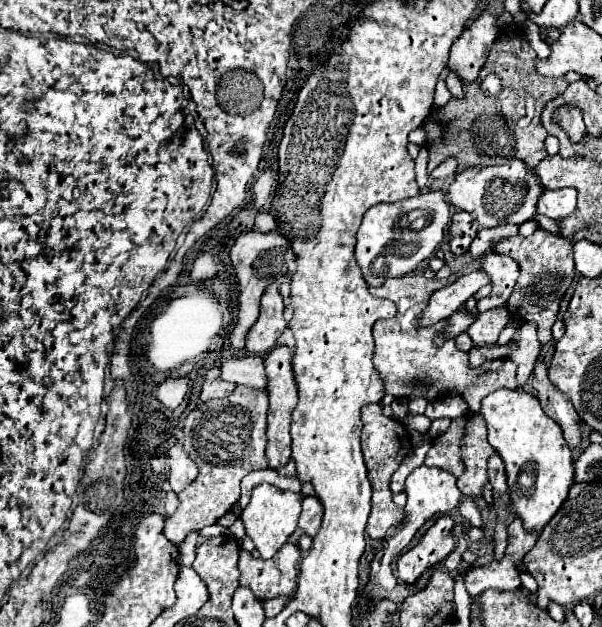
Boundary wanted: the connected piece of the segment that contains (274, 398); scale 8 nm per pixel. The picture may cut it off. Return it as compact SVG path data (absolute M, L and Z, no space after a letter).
M287 346L275 348L267 358L265 358L265 370L269 376L269 412L267 412L267 460L269 468L281 468L287 464L291 456L291 436L289 436L289 426L291 426L291 412L295 410L297 404L297 388L295 388L295 374L291 372L291 350Z

